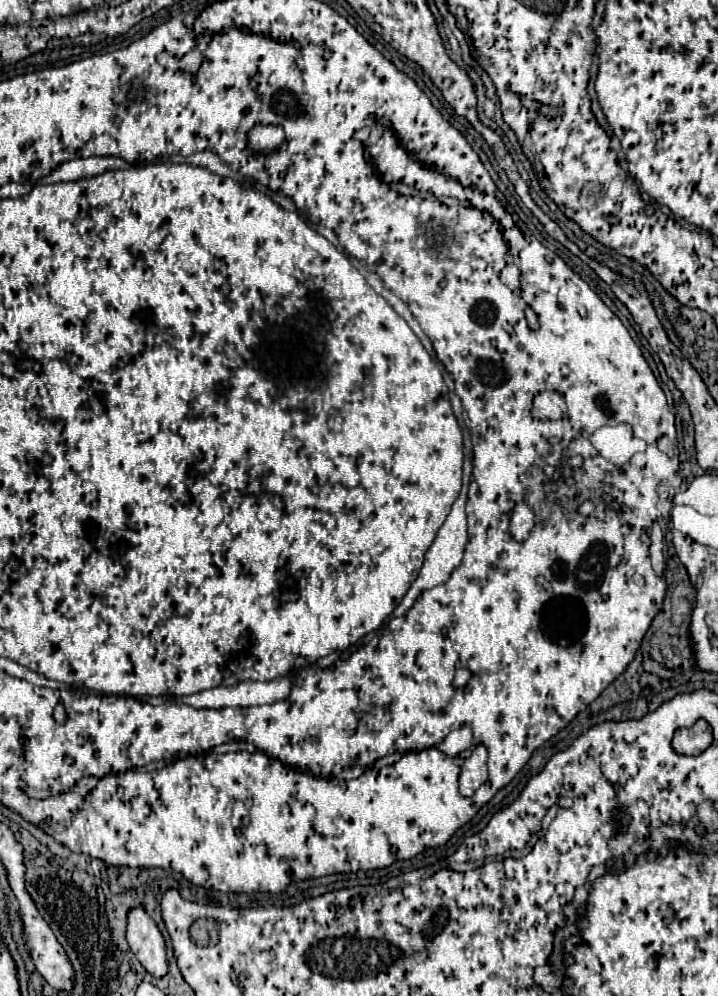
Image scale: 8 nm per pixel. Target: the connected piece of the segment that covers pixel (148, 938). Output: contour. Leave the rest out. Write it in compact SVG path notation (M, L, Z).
M132 909L128 913L126 939L136 959L152 977L160 979L168 973L166 941L144 909Z

